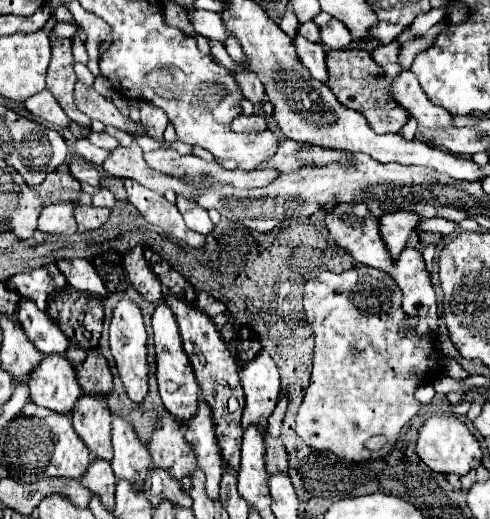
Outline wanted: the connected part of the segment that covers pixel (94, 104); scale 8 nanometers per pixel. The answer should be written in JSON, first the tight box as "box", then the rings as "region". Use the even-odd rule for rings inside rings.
{"box":[75,82,145,136],"region":[[[83,82],[75,84],[75,106],[83,114],[87,114],[91,120],[99,120],[105,126],[115,126],[115,128],[121,128],[123,132],[131,132],[135,136],[145,134],[143,126],[137,126],[133,120],[125,122],[125,118],[119,114],[119,110],[115,108],[115,104],[111,100],[99,96],[95,92],[95,88],[91,88]]]}

